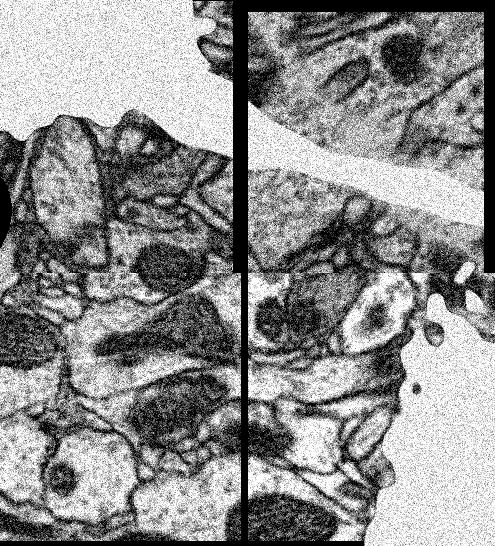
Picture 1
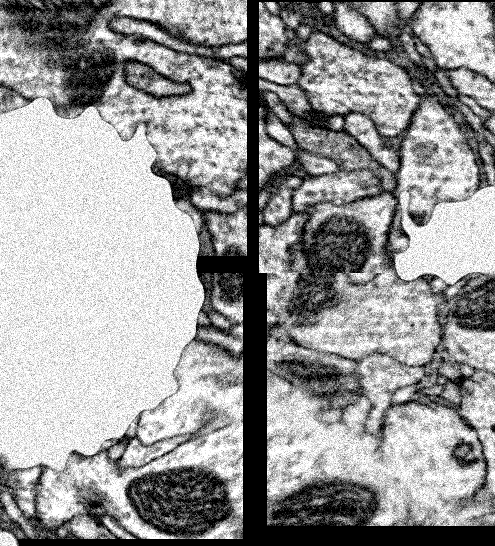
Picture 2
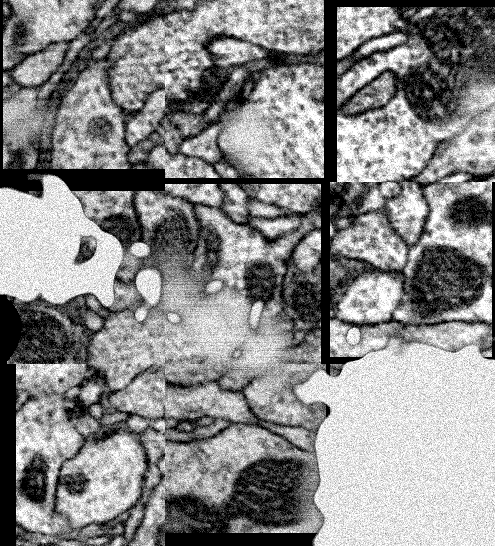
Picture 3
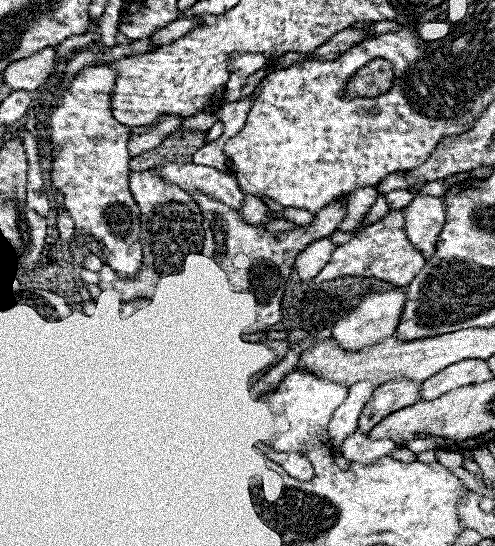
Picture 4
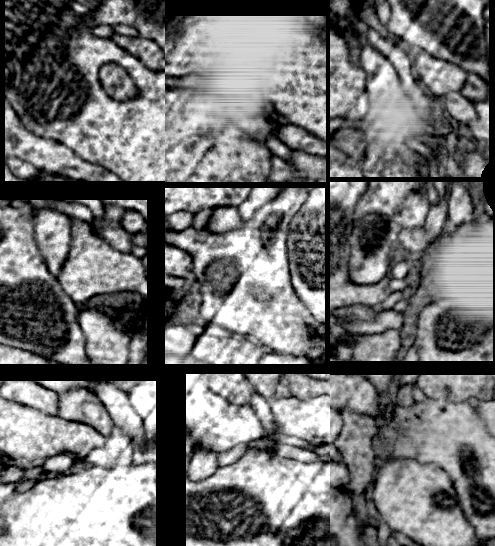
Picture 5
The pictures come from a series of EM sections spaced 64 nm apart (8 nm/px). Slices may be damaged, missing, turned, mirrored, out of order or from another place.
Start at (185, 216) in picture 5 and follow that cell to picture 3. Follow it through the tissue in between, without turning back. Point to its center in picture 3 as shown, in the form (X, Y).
(256, 209)

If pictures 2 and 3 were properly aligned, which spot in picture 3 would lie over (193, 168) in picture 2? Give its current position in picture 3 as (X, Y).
(302, 194)

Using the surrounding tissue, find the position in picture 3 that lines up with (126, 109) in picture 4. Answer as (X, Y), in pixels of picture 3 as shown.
(129, 93)

